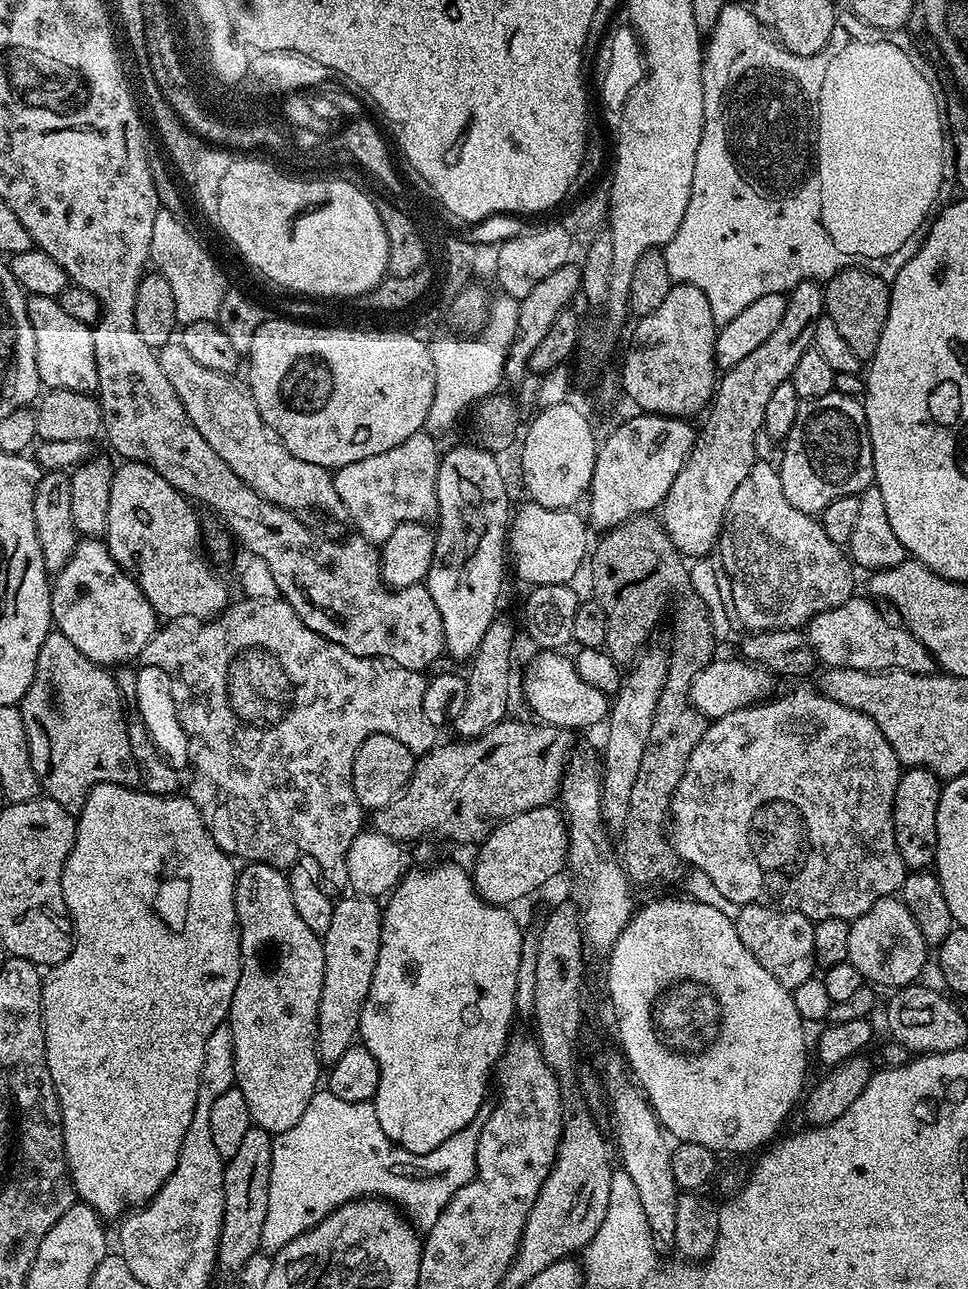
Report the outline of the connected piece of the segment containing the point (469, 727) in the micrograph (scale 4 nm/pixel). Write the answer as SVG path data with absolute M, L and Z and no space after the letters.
M503 618L493 620L486 634L482 634L480 648L470 660L472 669L466 672L466 706L462 706L462 714L450 724L457 737L480 736L509 715L508 691L512 688L512 643L515 640L515 630Z

